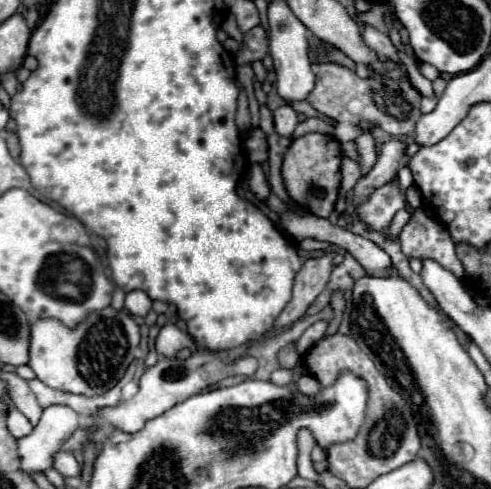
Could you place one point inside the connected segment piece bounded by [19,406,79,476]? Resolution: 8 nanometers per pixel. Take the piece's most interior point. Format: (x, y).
(36, 451)

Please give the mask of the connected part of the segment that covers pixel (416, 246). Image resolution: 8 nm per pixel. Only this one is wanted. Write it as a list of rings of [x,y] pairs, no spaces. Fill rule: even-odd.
[[[423,208],[415,210],[413,218],[403,228],[399,240],[401,252],[407,258],[431,258],[449,272],[453,272],[461,282],[467,278],[465,266],[457,258],[455,242],[451,240],[447,230]]]

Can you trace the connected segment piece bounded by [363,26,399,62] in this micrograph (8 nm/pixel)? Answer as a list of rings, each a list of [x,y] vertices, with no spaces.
[[[365,26],[363,38],[365,38],[365,44],[367,44],[371,50],[375,50],[381,58],[391,58],[391,60],[399,62],[397,50],[395,50],[395,46],[391,44],[391,40],[389,40],[387,34],[379,32],[379,30],[373,28],[373,26]]]

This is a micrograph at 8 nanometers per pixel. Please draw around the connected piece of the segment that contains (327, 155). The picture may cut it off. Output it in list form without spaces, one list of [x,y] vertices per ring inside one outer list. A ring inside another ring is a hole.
[[[311,132],[311,134],[305,134],[305,136],[293,140],[285,158],[283,158],[283,170],[281,170],[285,188],[291,196],[291,200],[297,206],[313,212],[315,216],[329,218],[329,214],[335,208],[337,196],[339,196],[341,158],[343,158],[341,144],[329,134]]]

